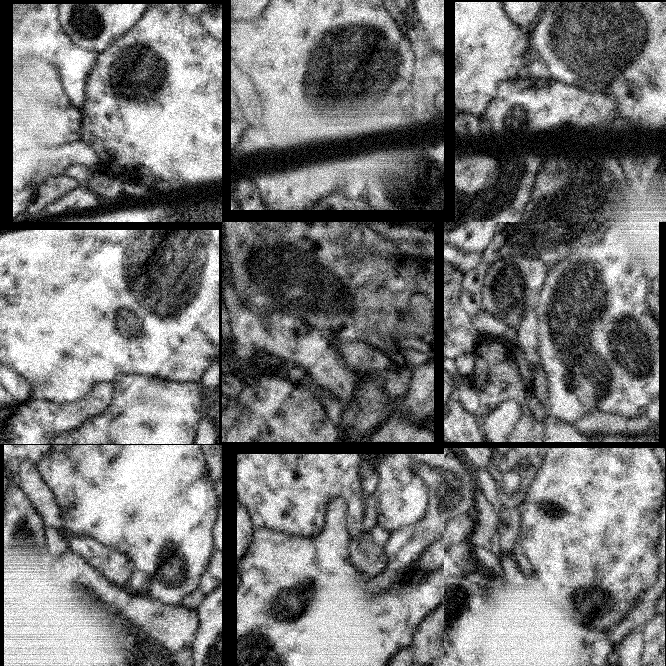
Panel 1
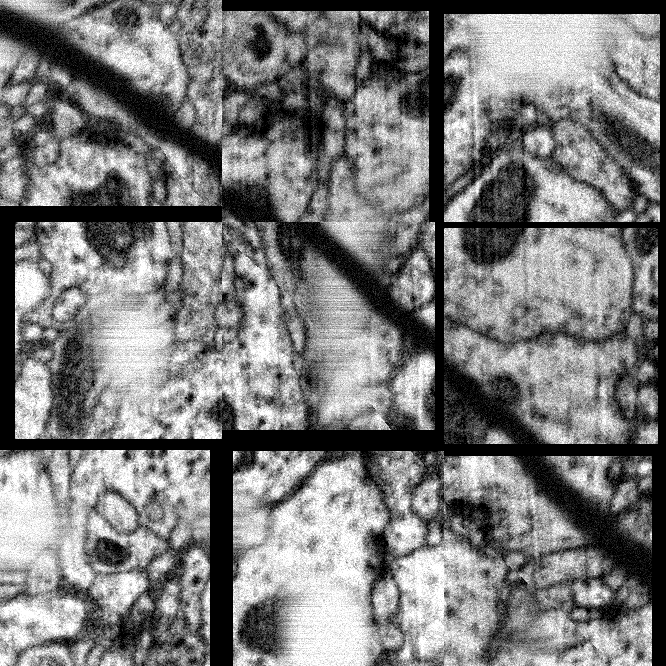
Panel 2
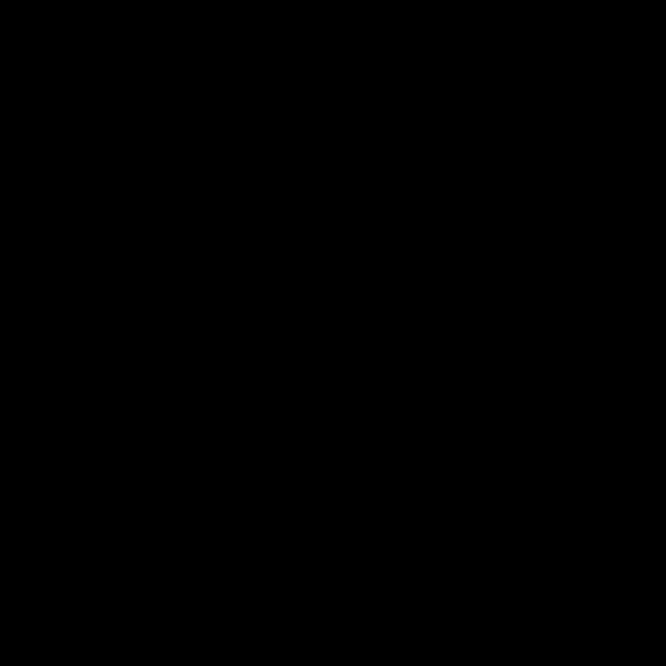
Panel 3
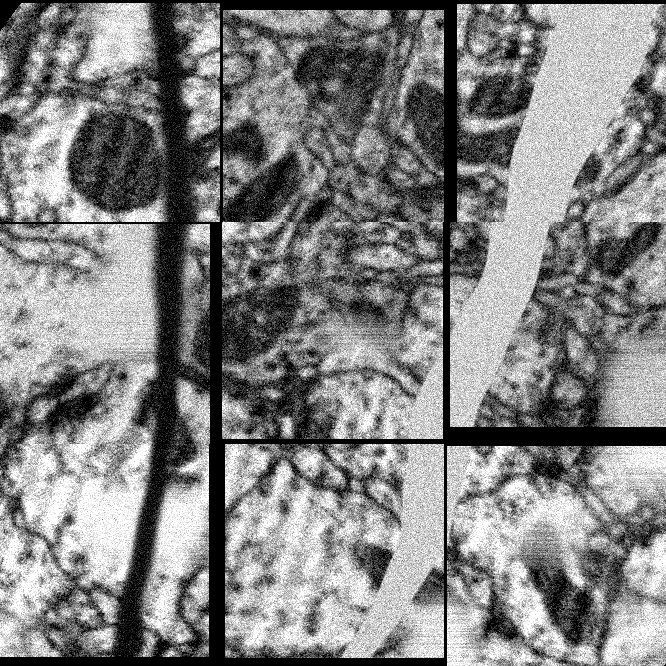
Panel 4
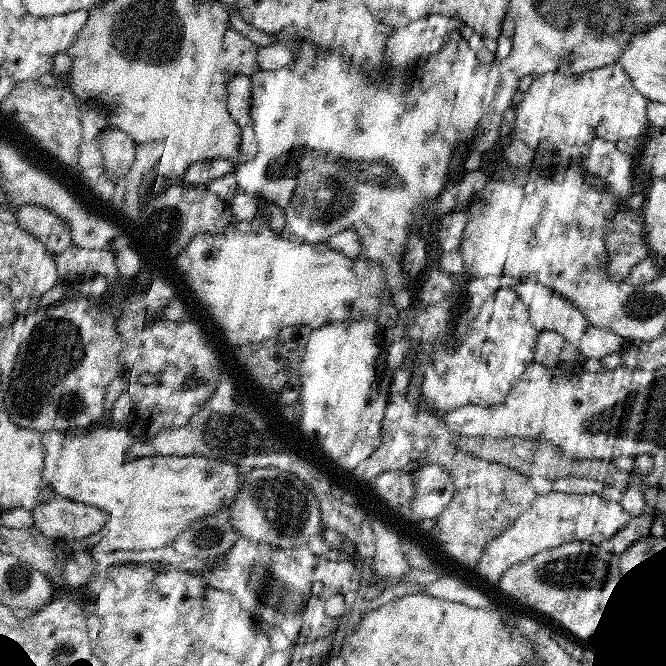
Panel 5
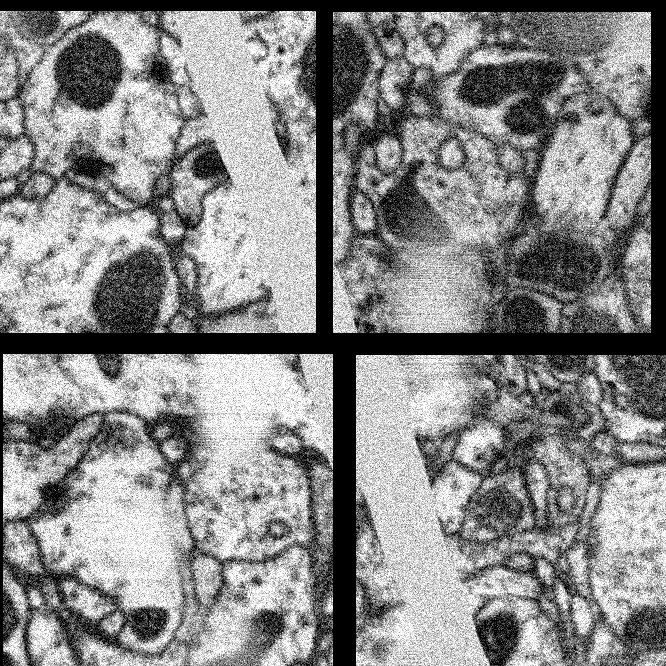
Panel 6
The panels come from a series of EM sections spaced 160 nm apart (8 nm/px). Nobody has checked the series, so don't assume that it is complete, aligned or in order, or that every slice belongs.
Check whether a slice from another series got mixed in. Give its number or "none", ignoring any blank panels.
none

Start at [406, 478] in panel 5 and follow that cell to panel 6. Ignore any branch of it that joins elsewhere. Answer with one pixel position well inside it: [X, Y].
[481, 448]

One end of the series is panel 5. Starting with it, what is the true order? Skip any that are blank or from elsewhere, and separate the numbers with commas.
5, 6, 1, 4, 2

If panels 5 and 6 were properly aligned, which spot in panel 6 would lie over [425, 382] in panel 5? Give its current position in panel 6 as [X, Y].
[277, 472]

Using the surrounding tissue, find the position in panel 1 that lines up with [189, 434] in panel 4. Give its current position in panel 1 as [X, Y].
[188, 304]

